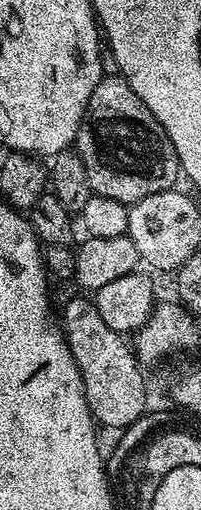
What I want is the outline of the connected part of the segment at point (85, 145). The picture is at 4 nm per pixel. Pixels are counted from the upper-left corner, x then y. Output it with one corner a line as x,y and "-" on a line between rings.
103,76
96,91
92,91
92,99
88,99
86,114
78,128
76,152
84,159
84,171
88,171
89,192
116,199
127,207
135,205
140,199
148,199
148,195
156,195
179,184
180,159
176,155
176,147
172,147
164,127
160,127
140,95
136,95
136,91
132,91
130,84
121,76

